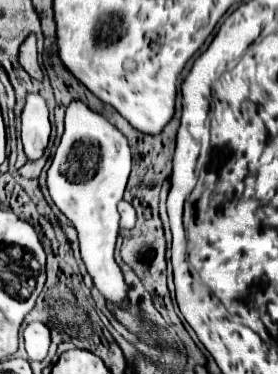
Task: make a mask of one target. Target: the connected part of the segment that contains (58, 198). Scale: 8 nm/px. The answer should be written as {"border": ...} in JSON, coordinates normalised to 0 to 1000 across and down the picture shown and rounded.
{"border":[[[259,270],[252,286],[237,291],[237,350],[194,409],[165,484],[173,484],[173,511],[180,511],[194,548],[273,607],[281,639],[288,639],[295,698],[309,703],[309,719],[338,762],[374,783],[388,810],[439,810],[453,799],[453,757],[439,746],[432,714],[410,698],[410,660],[424,639],[424,586],[432,586],[417,548],[439,537],[460,468],[468,468],[468,393],[453,382],[453,366],[403,329],[388,329],[367,307],[338,302],[288,270]]]}

